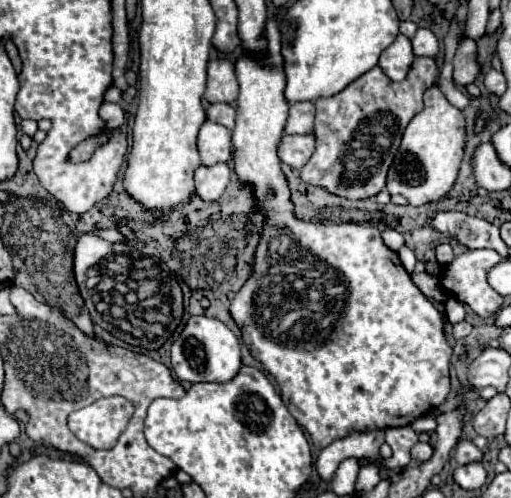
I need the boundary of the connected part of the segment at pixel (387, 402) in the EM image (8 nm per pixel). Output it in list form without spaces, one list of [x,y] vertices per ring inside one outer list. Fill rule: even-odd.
[[[267,21],[265,35],[269,39],[269,57],[265,59],[253,59],[251,55],[243,53],[243,57],[235,63],[237,69],[237,81],[239,81],[239,97],[237,97],[237,125],[233,129],[233,147],[235,147],[235,171],[237,177],[245,183],[249,183],[255,191],[255,197],[259,199],[259,205],[263,207],[263,213],[267,215],[267,223],[263,229],[263,241],[257,247],[257,261],[253,267],[253,277],[243,285],[243,289],[237,293],[237,297],[231,303],[231,315],[235,323],[241,327],[243,341],[247,343],[251,355],[263,363],[263,367],[275,377],[275,381],[281,387],[283,401],[287,403],[289,411],[297,419],[297,423],[309,431],[313,443],[323,449],[335,439],[345,437],[345,433],[361,431],[361,429],[383,429],[383,427],[401,427],[413,423],[417,417],[425,415],[427,411],[443,405],[447,401],[447,395],[451,391],[449,383],[449,359],[451,359],[451,345],[447,343],[443,335],[443,317],[435,309],[435,305],[415,287],[409,273],[401,265],[401,259],[395,251],[385,247],[381,239],[381,231],[373,223],[332,223],[329,221],[316,222],[299,221],[293,215],[293,205],[289,201],[289,187],[285,183],[285,177],[279,167],[277,157],[277,145],[287,121],[287,109],[289,103],[285,99],[285,73],[281,73],[281,37],[275,21]],[[281,281],[285,281],[285,301],[281,301]]]

